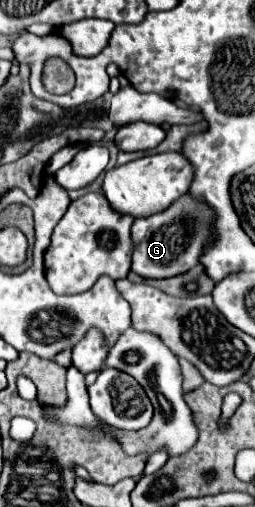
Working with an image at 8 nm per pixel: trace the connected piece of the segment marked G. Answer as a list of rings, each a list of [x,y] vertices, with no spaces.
[[[183,196],[171,204],[165,212],[137,218],[131,226],[133,240],[133,266],[131,270],[143,278],[169,278],[187,272],[197,266],[197,256],[201,256],[201,248],[205,248],[205,240],[209,240],[209,220],[213,212],[201,204],[189,204]]]

